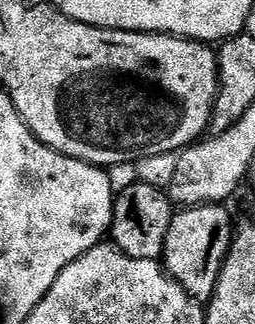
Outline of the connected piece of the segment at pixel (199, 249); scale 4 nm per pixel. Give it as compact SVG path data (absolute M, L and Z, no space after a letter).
M221 203L178 208L167 231L163 268L172 281L179 283L179 287L183 287L183 291L187 291L187 295L198 303L207 303L213 298L219 283L219 271L233 242L235 217L225 208Z

